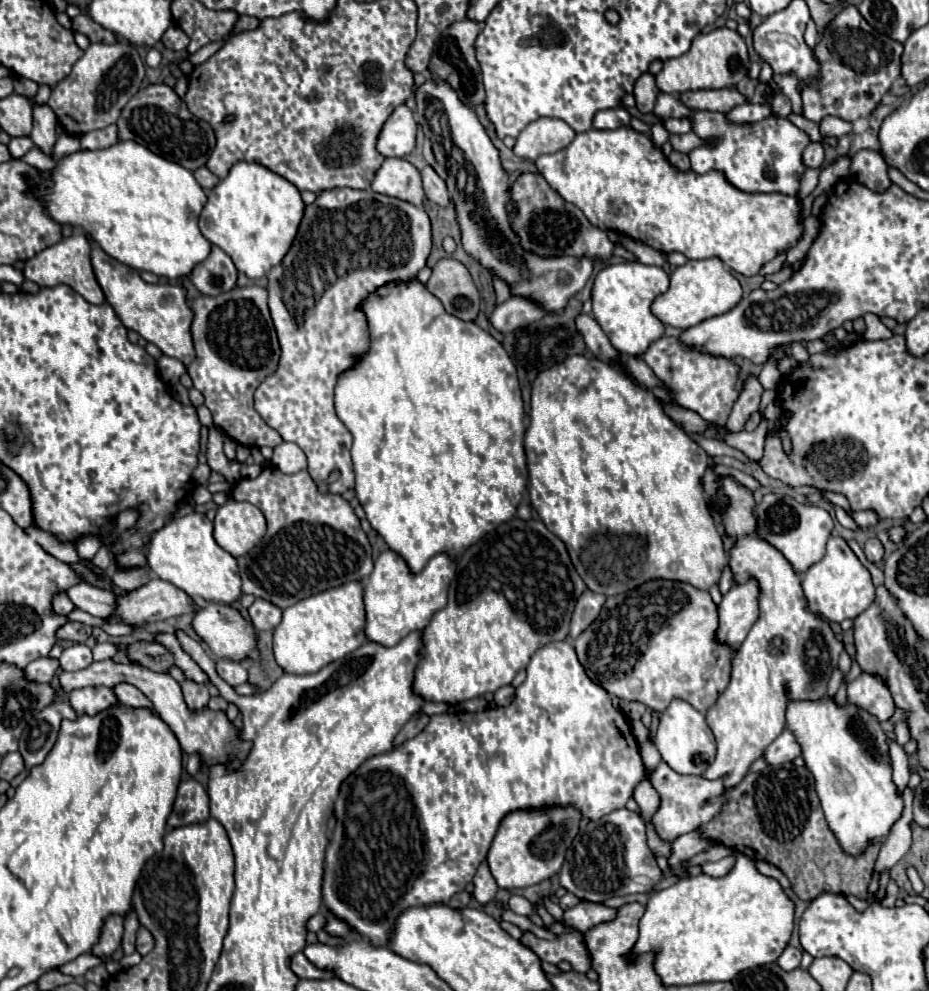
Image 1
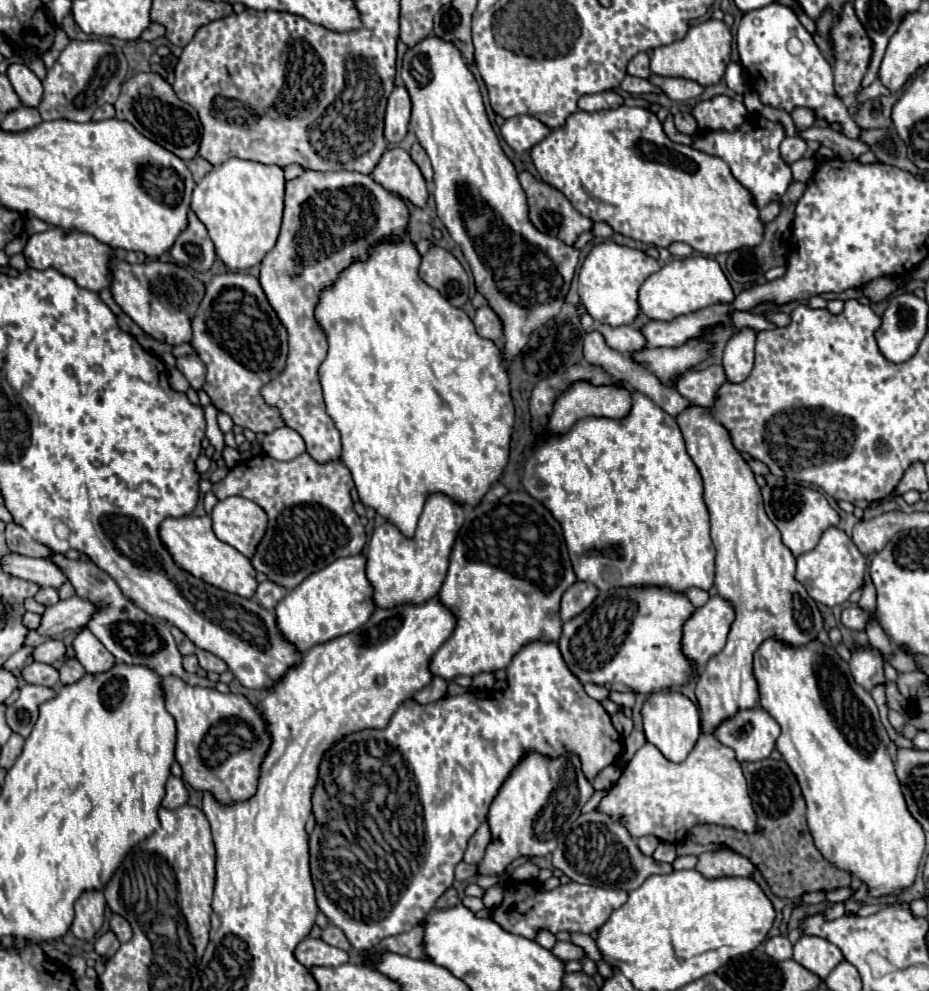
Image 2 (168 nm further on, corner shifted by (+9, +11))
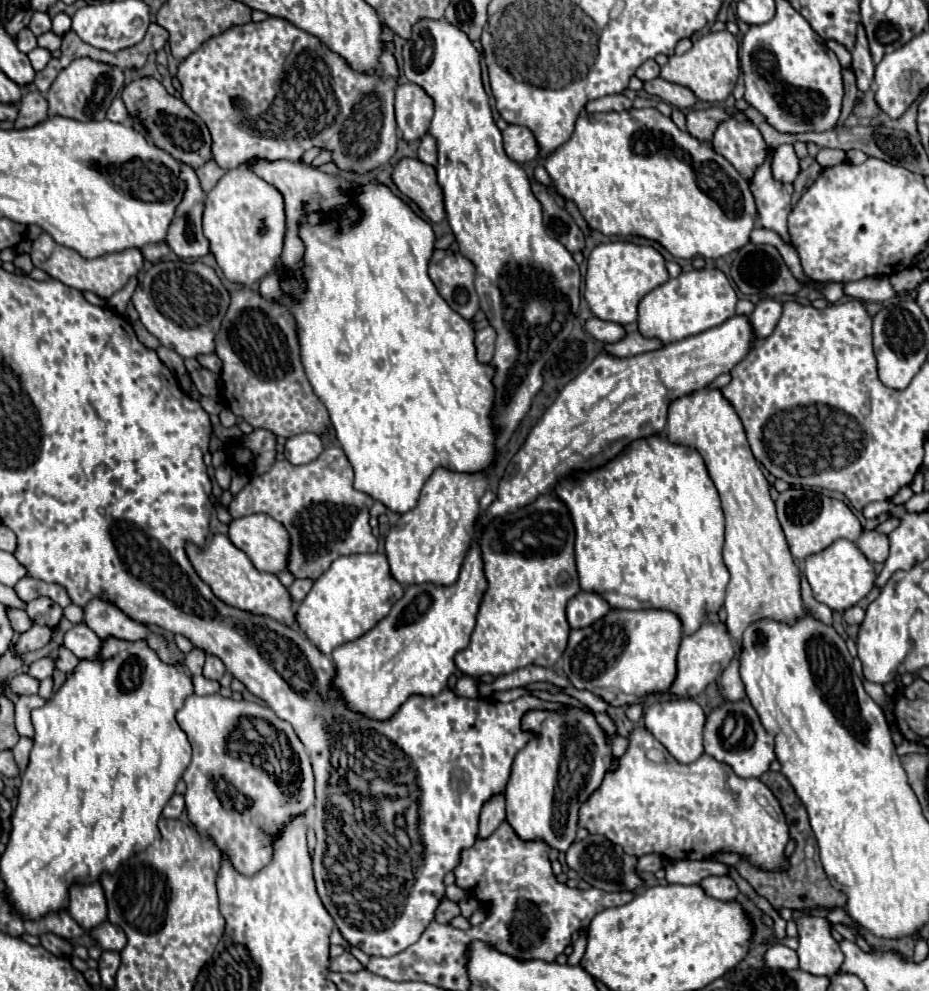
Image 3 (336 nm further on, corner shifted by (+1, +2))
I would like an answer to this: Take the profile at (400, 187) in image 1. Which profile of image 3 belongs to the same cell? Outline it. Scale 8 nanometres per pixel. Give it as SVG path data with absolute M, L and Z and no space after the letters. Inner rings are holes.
M404 157L396 163L392 181L400 189L400 193L412 199L430 221L436 223L446 217L442 191L436 183L436 171L432 165Z

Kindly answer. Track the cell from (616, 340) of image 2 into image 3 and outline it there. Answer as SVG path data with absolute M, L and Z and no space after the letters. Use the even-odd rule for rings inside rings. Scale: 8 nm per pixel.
M592 317L588 323L586 323L586 329L592 333L592 337L596 337L598 341L602 343L618 343L626 337L626 331L622 325L618 323L608 323L608 321L602 321L598 317Z

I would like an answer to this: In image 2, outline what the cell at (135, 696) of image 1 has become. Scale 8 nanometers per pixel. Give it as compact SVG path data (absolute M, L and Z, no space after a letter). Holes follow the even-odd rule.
M86 626L72 640L72 650L74 650L76 660L90 674L110 670L116 662L114 656L110 656L110 652L106 652L106 648L102 648L102 642Z

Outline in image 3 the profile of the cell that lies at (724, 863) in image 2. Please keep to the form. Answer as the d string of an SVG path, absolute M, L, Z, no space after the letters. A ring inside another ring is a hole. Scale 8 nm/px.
M712 875L712 877L706 877L700 887L714 899L720 899L720 901L732 901L736 899L738 895L738 885L732 877L728 875Z

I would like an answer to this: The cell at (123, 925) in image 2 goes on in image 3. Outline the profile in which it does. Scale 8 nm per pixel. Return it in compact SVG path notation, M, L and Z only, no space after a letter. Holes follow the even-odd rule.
M104 921L98 929L92 929L92 937L100 943L102 949L110 949L110 951L122 951L128 943L128 937L122 931L122 927L110 921Z

